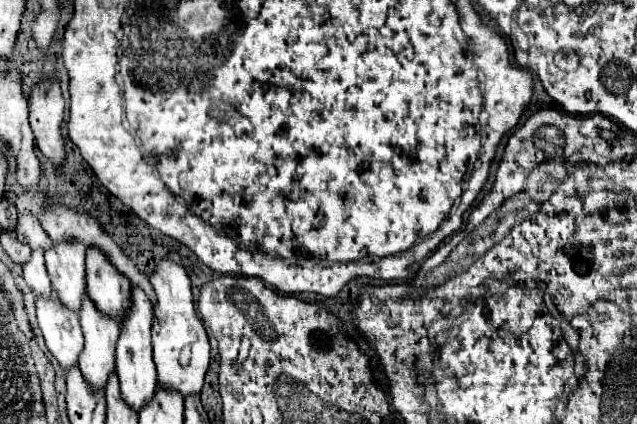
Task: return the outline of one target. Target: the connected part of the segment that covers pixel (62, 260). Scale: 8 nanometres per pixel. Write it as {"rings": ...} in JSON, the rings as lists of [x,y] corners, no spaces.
{"rings":[[[54,243],[44,251],[46,269],[52,279],[52,287],[60,301],[72,311],[80,311],[82,295],[86,293],[84,259],[86,247],[82,243]]]}

